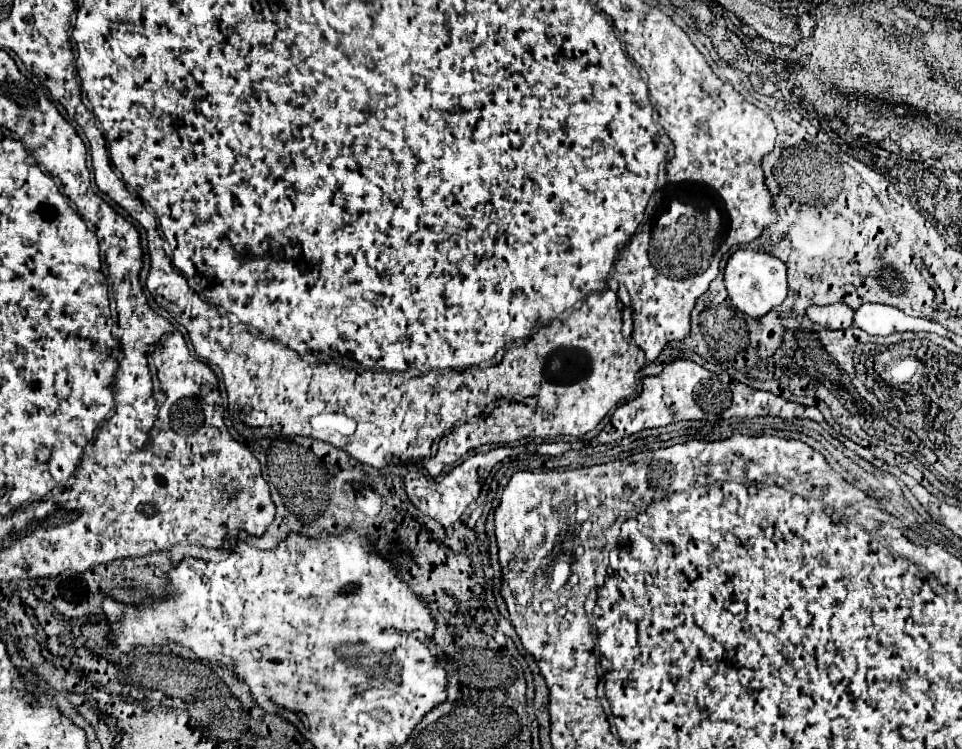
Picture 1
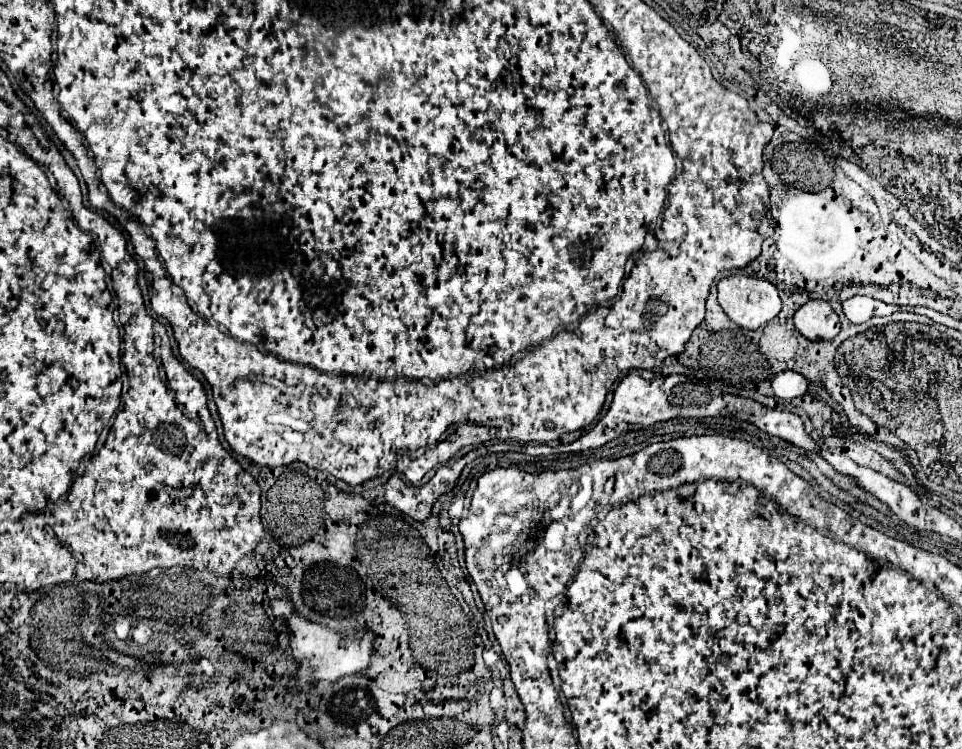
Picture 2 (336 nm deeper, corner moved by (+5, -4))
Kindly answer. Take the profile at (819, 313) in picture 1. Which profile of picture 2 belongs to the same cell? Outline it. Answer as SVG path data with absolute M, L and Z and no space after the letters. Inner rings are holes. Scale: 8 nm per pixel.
M824 300L806 302L796 310L794 326L808 340L832 340L840 332L840 318Z

